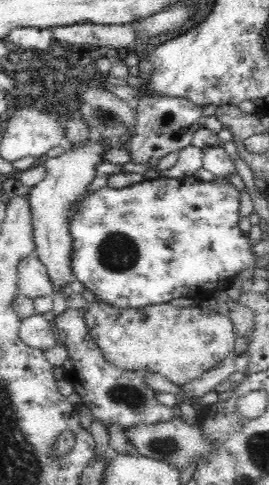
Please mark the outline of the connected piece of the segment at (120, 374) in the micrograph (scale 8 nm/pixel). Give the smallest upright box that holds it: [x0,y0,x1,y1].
[54,307,178,430]

